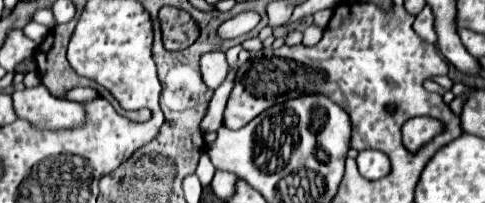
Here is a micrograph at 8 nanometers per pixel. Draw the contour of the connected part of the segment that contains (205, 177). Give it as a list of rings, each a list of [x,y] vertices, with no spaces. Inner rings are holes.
[[[205,152],[203,156],[201,156],[201,160],[199,160],[199,166],[197,166],[197,178],[201,180],[201,184],[203,186],[209,186],[211,184],[211,180],[213,180],[213,174],[215,174],[215,166],[211,164],[211,160],[209,160],[209,154]]]

